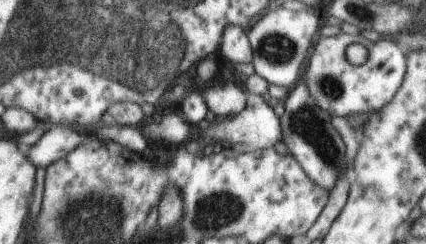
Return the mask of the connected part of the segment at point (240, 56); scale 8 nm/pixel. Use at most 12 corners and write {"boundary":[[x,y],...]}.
{"boundary":[[225,29],[220,52],[232,63],[254,63],[248,32]]}

